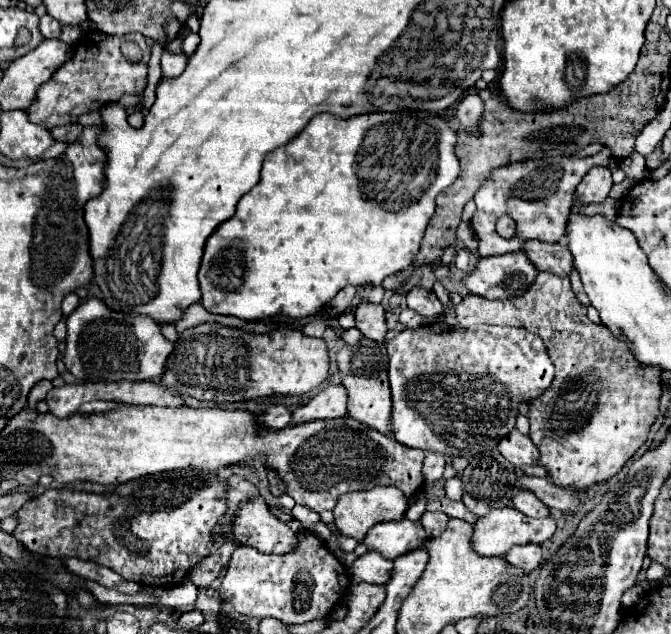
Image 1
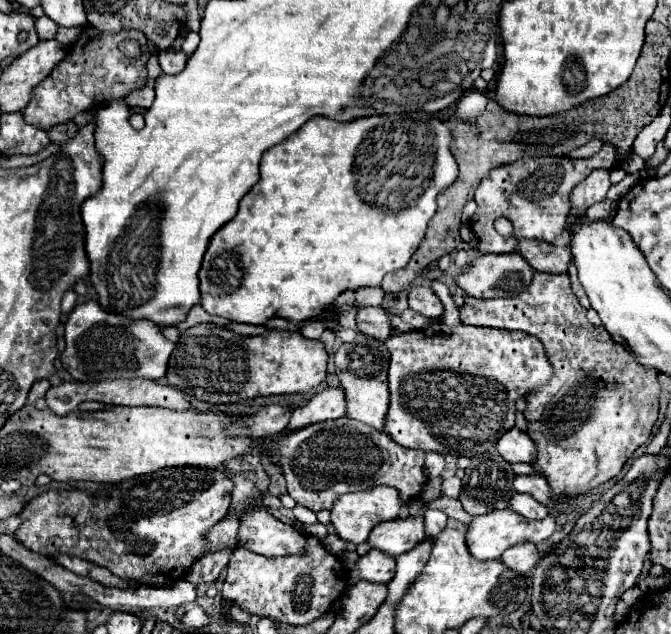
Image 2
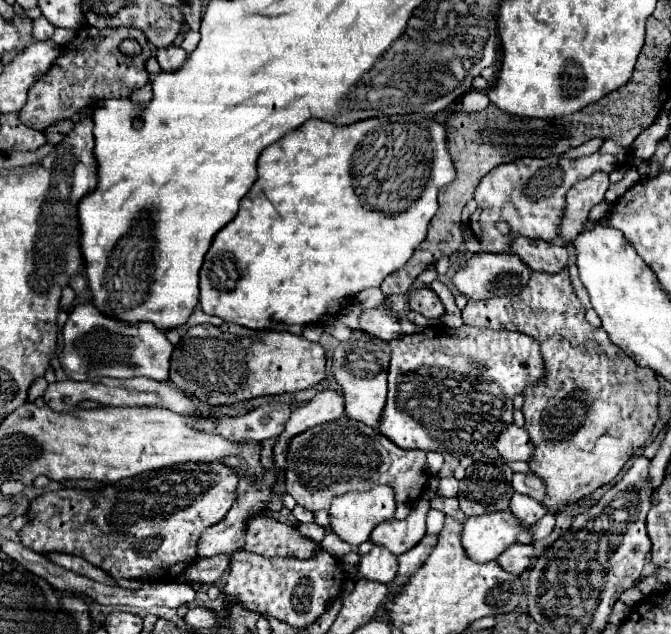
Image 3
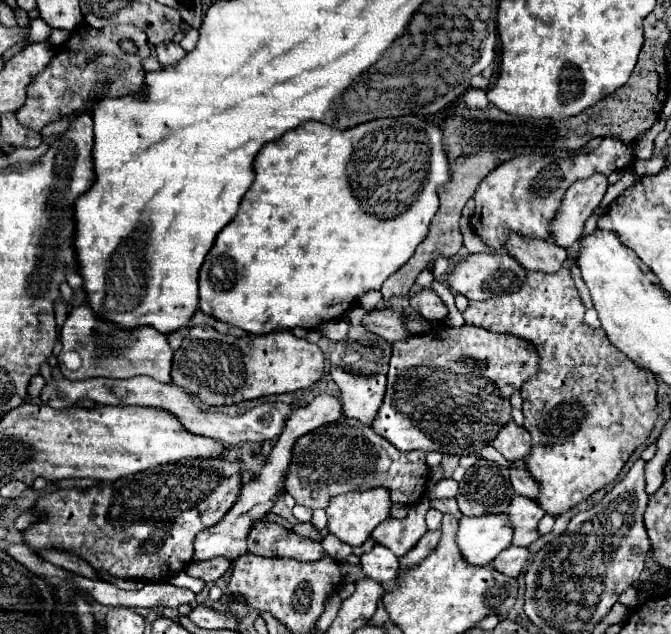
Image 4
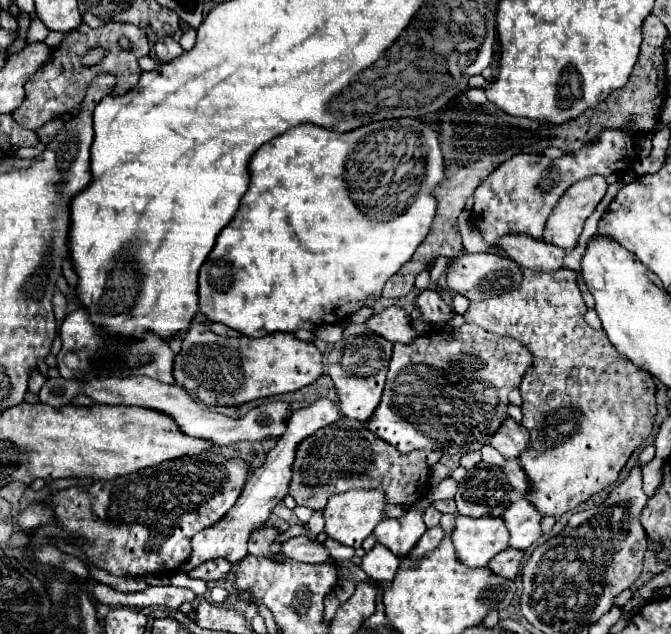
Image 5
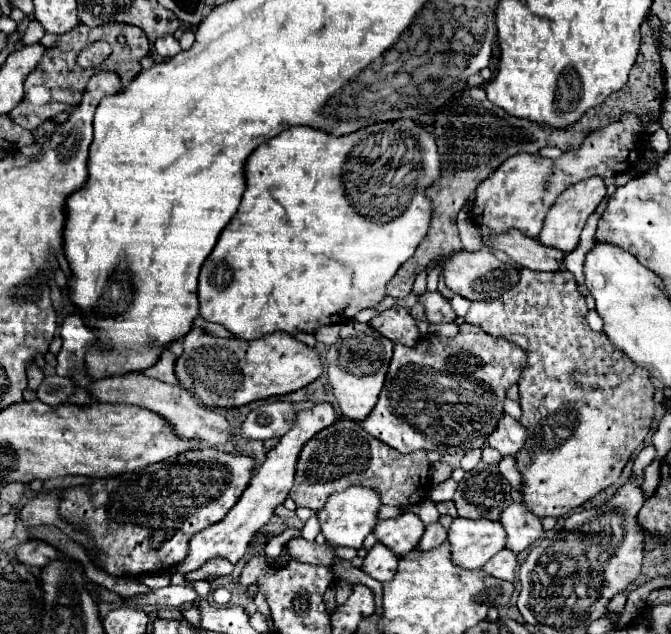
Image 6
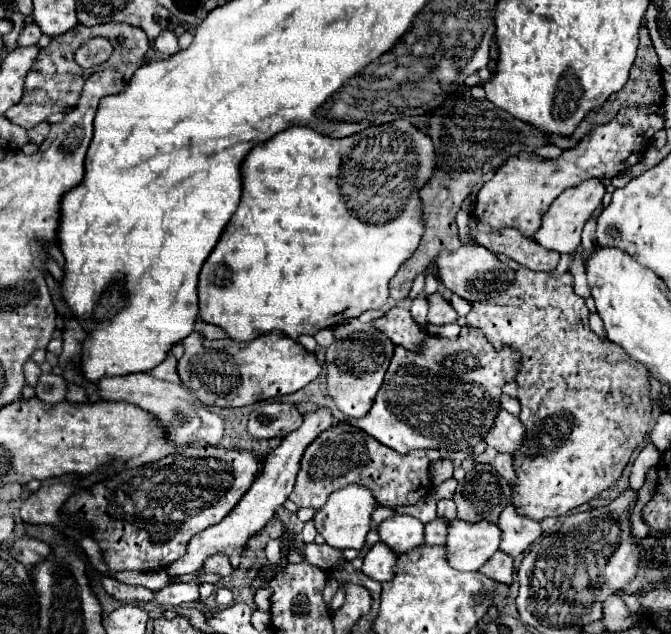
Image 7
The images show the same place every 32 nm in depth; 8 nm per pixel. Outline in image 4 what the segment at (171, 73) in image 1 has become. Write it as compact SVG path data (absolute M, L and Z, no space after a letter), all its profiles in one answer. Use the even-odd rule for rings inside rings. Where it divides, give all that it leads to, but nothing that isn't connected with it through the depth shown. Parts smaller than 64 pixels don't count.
M174 42L156 46L156 58L158 58L158 62L160 62L162 68L168 68L168 66L178 64L184 56L186 56L186 52L178 44L174 44Z

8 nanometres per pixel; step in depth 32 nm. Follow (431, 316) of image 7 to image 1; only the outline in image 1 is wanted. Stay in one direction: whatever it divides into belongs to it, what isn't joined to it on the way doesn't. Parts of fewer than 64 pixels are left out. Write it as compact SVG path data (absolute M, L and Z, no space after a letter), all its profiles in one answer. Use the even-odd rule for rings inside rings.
M420 286L412 288L406 298L408 298L408 308L416 310L422 316L438 316L444 310L444 306L436 298L436 294L432 290L426 290L426 288L420 288Z

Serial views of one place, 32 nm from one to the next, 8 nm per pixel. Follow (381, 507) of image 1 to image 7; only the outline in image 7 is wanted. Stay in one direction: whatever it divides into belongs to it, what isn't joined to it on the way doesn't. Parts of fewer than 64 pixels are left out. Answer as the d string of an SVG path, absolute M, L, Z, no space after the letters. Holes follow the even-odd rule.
M350 484L342 490L336 490L330 494L328 502L316 512L314 522L318 532L324 536L326 544L330 544L332 548L344 550L344 548L354 548L360 550L364 546L366 534L372 528L372 512L378 508L376 498L372 496L372 492L368 492L368 488L364 486L356 486Z

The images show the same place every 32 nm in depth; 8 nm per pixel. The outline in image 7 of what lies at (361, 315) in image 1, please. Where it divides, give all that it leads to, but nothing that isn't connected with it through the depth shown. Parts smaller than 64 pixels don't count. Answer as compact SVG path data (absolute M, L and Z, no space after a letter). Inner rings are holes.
M394 306L392 310L388 310L384 316L374 320L372 324L376 324L376 328L380 328L380 332L384 332L394 344L400 344L408 350L410 348L418 350L420 344L424 342L422 328L418 328L418 324L412 320L406 308Z

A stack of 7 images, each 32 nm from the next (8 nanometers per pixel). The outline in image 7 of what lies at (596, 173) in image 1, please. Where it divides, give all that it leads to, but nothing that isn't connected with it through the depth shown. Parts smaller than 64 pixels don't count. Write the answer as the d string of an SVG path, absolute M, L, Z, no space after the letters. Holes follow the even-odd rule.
M586 180L584 184L578 184L578 186L572 186L572 188L564 190L564 194L560 198L556 198L554 204L550 206L550 210L544 214L542 226L536 232L534 240L540 246L544 246L548 250L556 250L560 254L574 252L580 246L580 234L582 234L582 228L584 228L586 220L602 204L604 194L606 194L606 188L604 188L602 180Z

